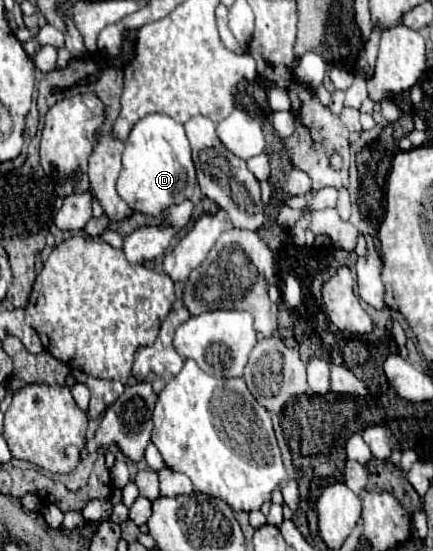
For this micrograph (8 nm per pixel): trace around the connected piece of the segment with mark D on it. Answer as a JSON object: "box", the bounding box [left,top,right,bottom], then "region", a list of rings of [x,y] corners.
{"box":[116,113,196,217],"region":[[[152,113],[142,117],[126,139],[122,169],[116,181],[118,195],[132,211],[158,217],[170,205],[190,199],[196,187],[196,171],[190,157],[190,145],[184,127],[168,115]]]}

